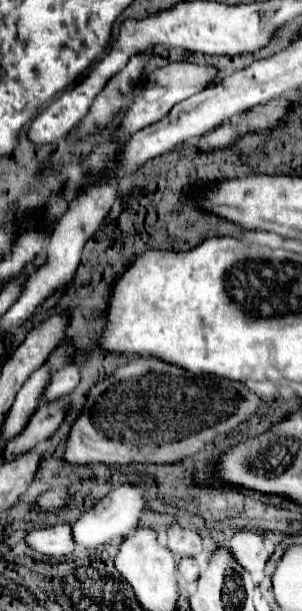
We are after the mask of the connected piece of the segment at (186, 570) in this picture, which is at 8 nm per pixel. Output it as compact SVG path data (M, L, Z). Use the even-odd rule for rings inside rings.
M182 558L182 560L178 562L178 572L180 572L180 576L182 576L186 582L192 582L192 580L198 578L200 566L198 566L198 562L196 562L194 558Z

